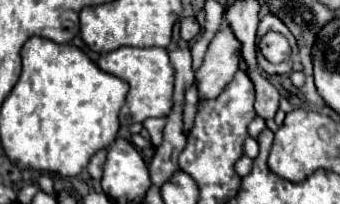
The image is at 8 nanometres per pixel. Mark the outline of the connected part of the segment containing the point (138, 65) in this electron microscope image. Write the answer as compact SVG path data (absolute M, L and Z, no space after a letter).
M117 48L113 52L103 54L97 60L97 66L129 84L127 100L119 112L121 126L131 126L135 122L143 122L145 118L167 116L173 104L173 82L175 70L169 62L169 54L165 48Z

